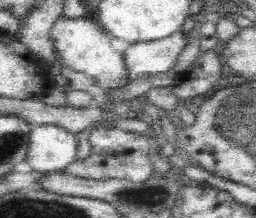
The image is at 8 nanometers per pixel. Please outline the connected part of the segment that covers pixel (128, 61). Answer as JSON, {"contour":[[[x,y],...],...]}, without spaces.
{"contour":[[[177,31],[156,41],[130,43],[124,51],[125,67],[129,71],[127,82],[141,75],[159,74],[173,68],[187,42],[187,33]]]}

